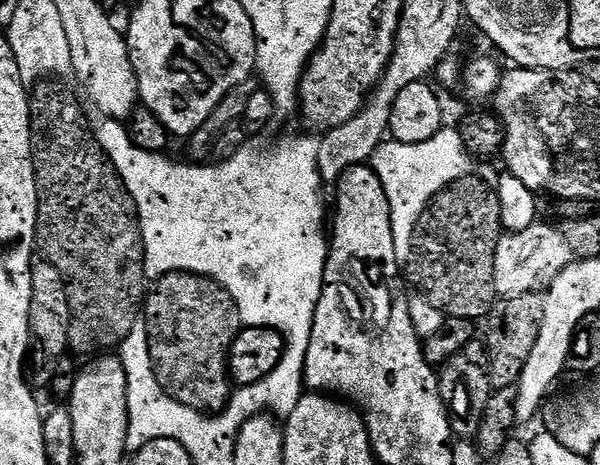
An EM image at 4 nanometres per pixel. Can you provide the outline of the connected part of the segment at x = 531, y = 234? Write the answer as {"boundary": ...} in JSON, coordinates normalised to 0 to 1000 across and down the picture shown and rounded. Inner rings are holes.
{"boundary":[[[897,482],[885,490],[872,490],[872,499],[837,501],[825,533],[825,619],[830,634],[842,641],[907,626],[957,561],[958,548],[952,525],[938,516],[927,484]]]}

